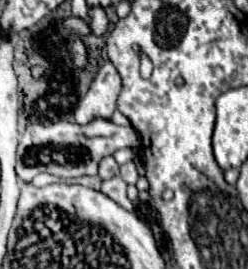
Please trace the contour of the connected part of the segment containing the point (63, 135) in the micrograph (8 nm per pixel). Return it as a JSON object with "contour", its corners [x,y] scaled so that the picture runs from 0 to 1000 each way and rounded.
{"contour":[[[395,439],[347,468],[298,454],[218,454],[218,461],[121,461],[105,468],[73,572],[65,572],[65,647],[89,677],[129,677],[161,639],[194,639],[242,662],[306,662],[339,647],[387,647],[411,580],[460,572],[476,550],[548,550],[565,535],[556,491],[516,468],[468,468],[444,446]]]}

